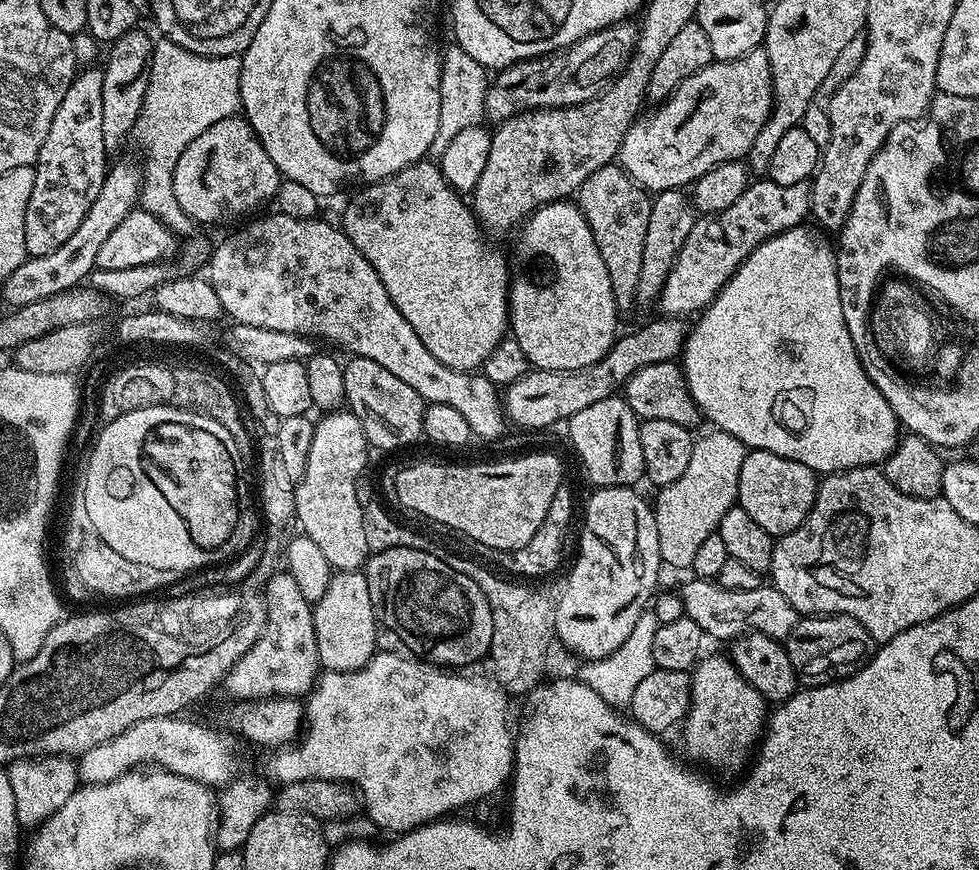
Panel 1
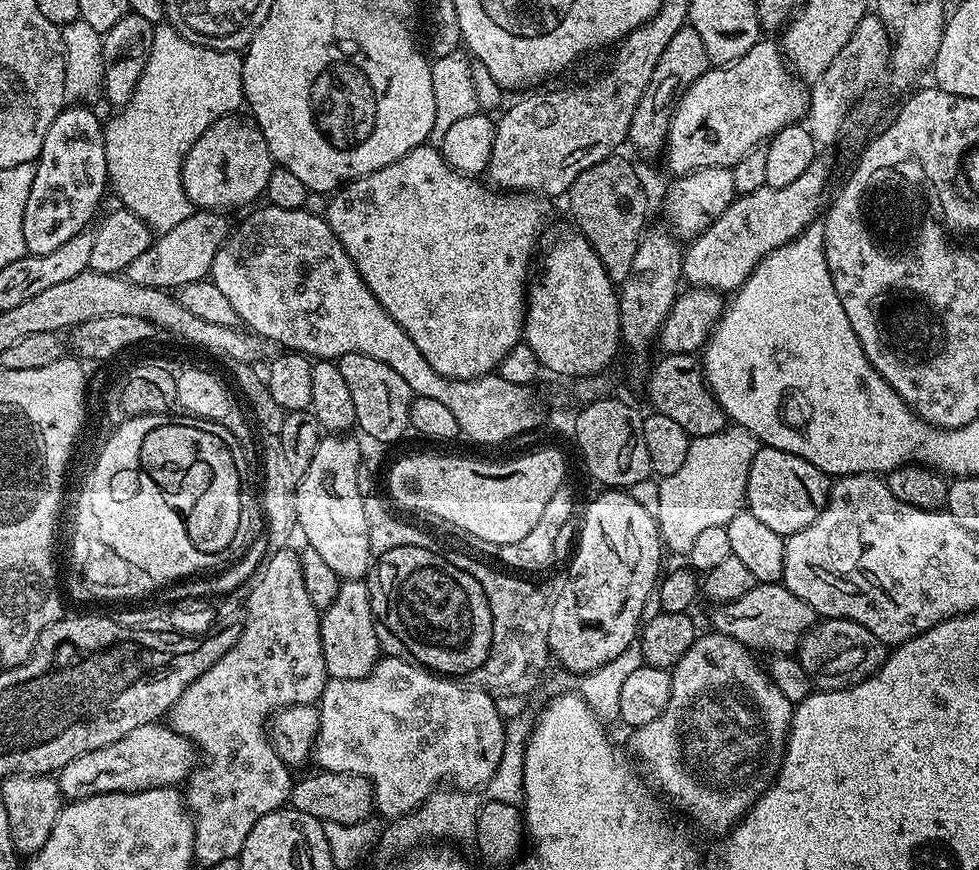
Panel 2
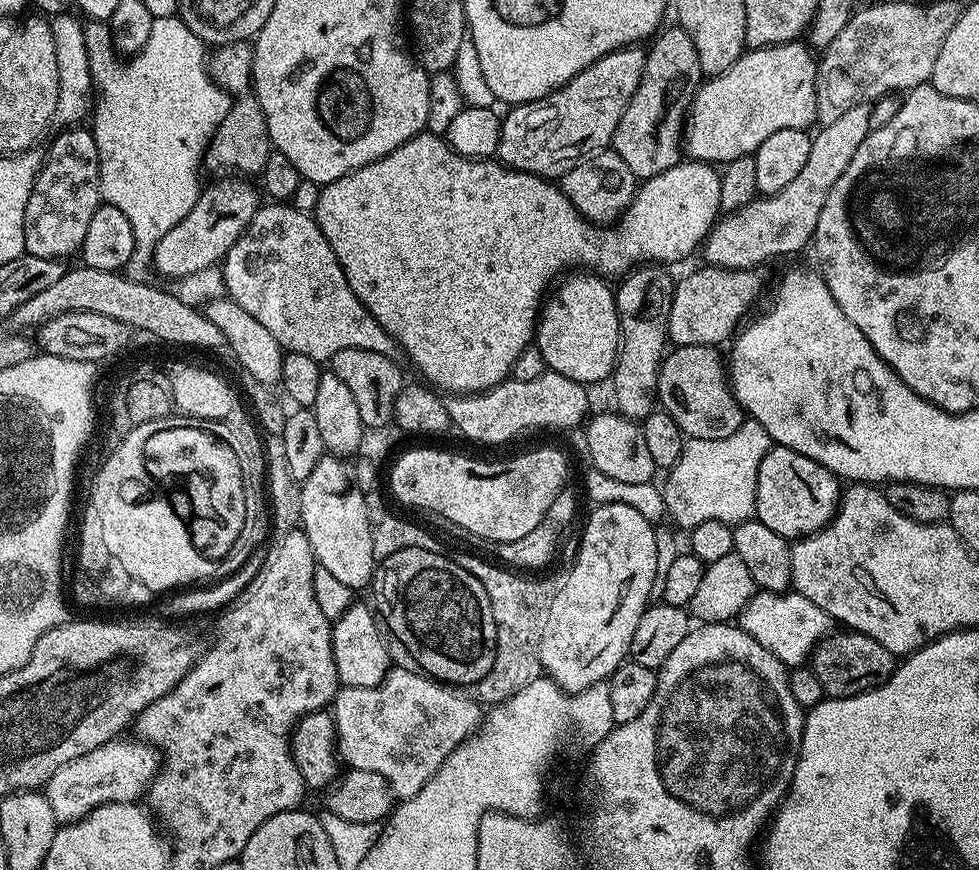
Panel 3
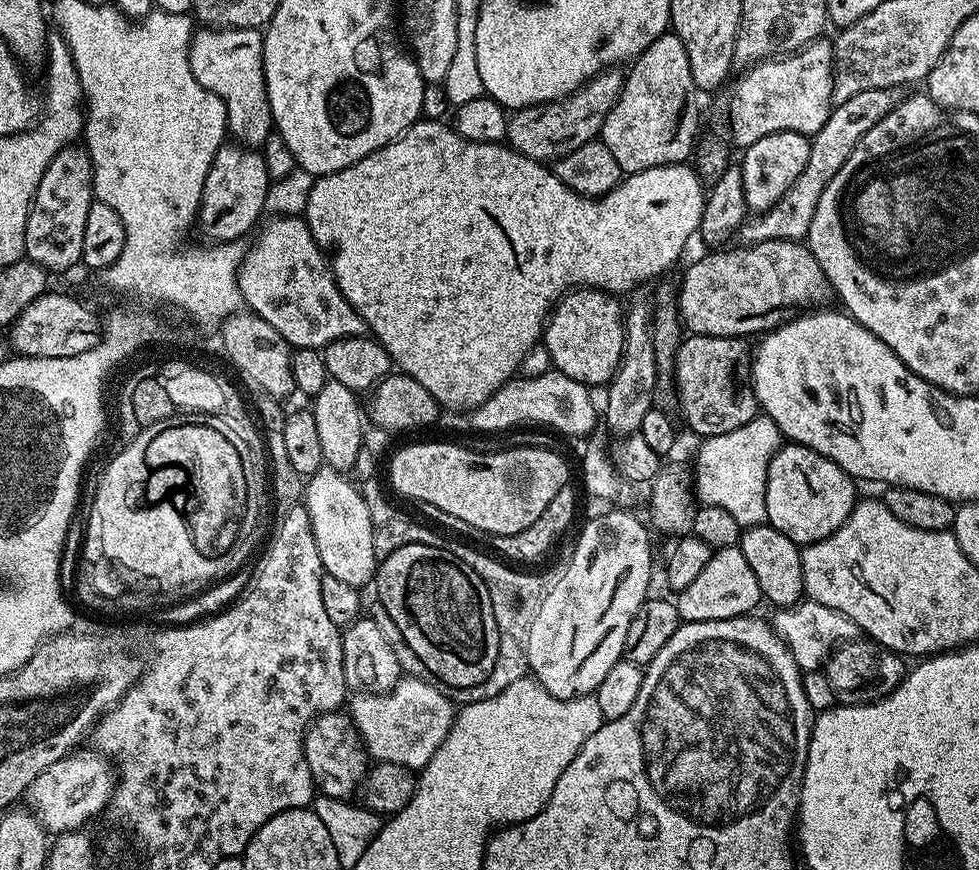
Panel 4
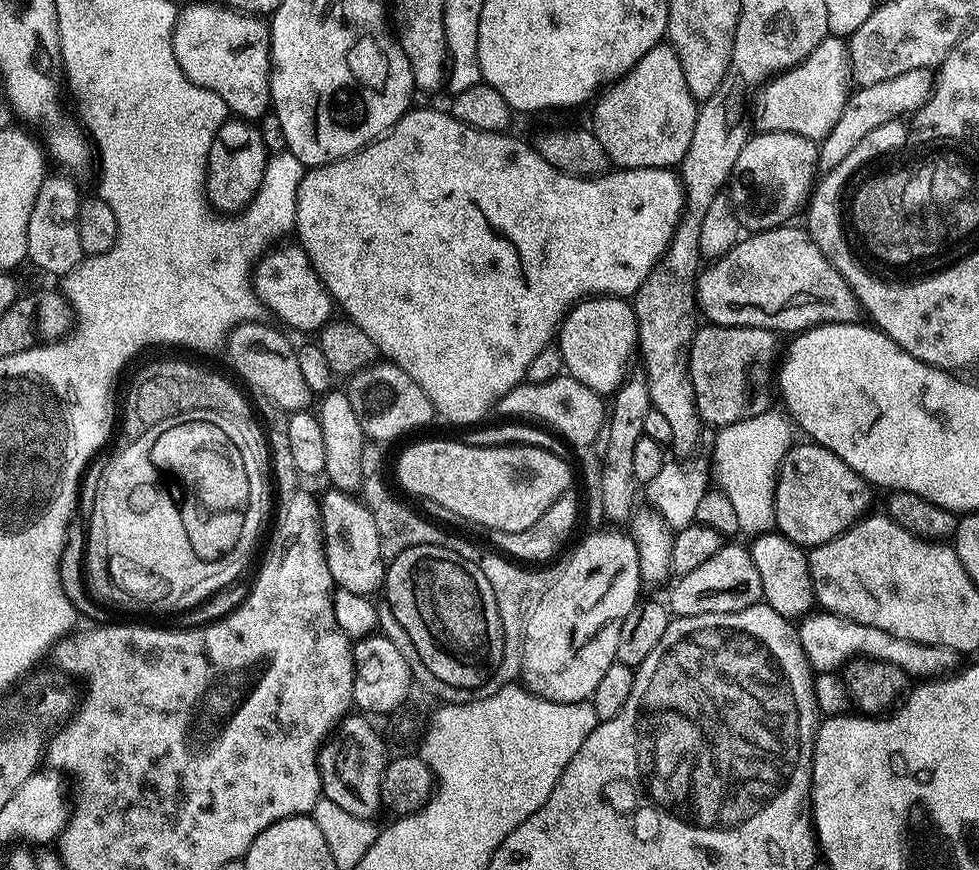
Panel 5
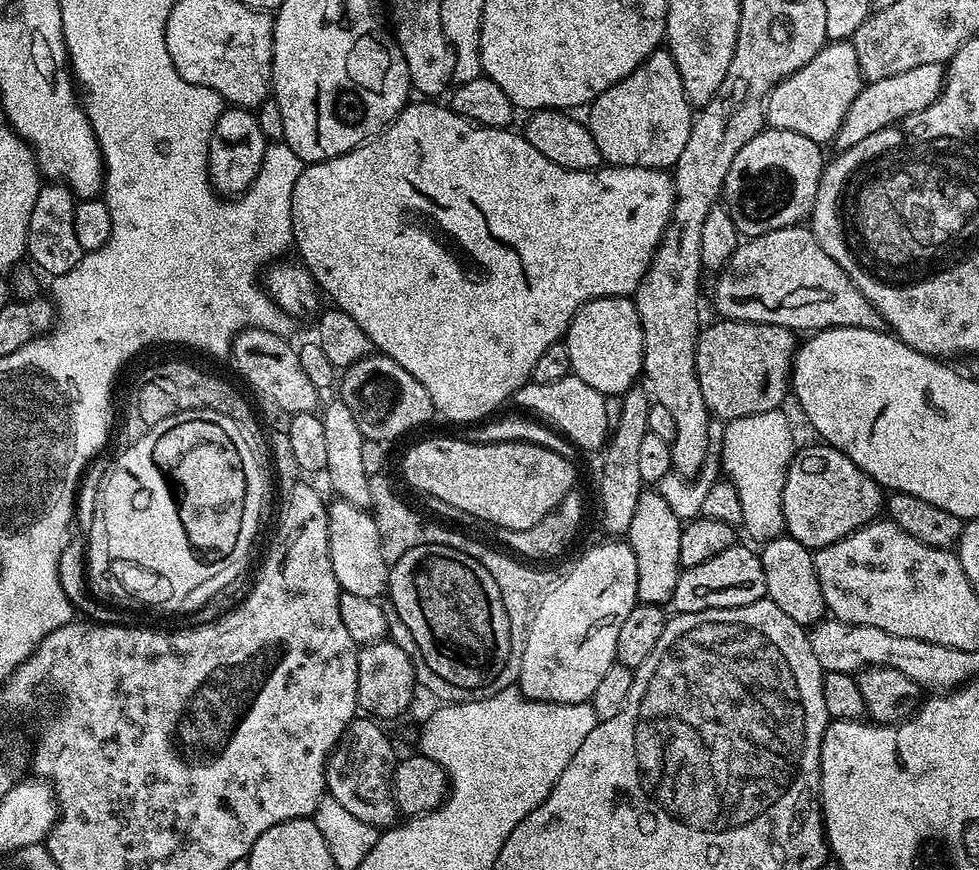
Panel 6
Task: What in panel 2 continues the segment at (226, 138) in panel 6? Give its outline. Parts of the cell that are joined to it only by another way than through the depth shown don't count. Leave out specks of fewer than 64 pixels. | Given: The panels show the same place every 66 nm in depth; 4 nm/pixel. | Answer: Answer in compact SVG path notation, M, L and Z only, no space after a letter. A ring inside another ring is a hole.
M194 210L186 218L178 220L170 230L159 233L150 247L142 250L142 254L124 268L124 279L138 286L165 290L179 290L190 282L205 279L211 273L214 254L218 254L230 235L230 223L226 217L219 212Z

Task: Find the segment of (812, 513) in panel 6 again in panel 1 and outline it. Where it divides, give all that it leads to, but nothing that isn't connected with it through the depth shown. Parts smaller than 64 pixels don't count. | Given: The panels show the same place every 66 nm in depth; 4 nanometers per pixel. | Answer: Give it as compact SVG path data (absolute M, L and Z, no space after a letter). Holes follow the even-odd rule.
M751 449L748 456L742 462L742 474L738 474L738 494L736 495L738 507L746 510L746 514L750 514L750 518L754 518L754 522L758 522L758 526L762 526L762 530L766 530L773 538L779 538L790 534L801 524L810 514L810 510L816 507L816 489L818 487L817 473L810 470L810 466L802 466L802 462L794 462L790 458L782 458L778 454L770 454L770 450Z

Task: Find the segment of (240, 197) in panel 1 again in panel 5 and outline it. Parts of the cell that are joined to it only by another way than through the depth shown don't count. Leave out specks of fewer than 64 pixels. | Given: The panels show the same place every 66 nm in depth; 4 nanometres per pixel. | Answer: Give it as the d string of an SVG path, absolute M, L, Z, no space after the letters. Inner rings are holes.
M217 4L181 7L172 32L172 49L182 74L198 86L218 94L233 117L259 122L272 107L272 34L259 15L243 14Z

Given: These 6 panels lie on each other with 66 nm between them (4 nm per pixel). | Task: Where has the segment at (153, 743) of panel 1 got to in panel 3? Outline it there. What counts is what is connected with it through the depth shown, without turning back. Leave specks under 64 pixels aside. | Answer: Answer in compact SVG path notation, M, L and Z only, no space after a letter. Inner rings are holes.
M117 738L98 746L98 750L90 750L90 754L82 754L82 758L70 758L66 766L58 766L54 774L48 779L46 785L46 795L50 806L54 810L57 821L71 822L80 820L88 812L92 812L103 804L131 804L139 801L145 795L148 785L160 771L162 763L161 753L147 740L131 738L124 740Z

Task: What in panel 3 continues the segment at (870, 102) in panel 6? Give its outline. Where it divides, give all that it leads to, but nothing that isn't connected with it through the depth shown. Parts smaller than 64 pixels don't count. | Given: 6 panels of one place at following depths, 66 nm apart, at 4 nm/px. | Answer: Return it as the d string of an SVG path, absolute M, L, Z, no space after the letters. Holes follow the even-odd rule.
M871 103L850 106L837 121L823 125L821 132L812 136L810 158L806 158L806 166L802 166L794 182L769 196L757 195L746 206L721 215L702 245L702 253L708 259L705 261L713 268L757 269L775 256L807 249L816 233L818 214L826 206L826 194L834 190L834 182L842 178L842 170L850 166L850 158L854 158L858 146L862 146L862 138L870 131L872 108Z

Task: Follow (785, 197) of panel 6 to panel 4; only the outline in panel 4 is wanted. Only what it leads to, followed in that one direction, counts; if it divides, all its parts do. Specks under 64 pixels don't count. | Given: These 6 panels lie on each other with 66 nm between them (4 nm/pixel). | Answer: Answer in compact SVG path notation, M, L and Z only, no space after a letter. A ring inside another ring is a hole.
M779 132L766 134L766 138L758 138L748 148L743 149L744 161L738 164L742 174L743 190L746 194L749 213L769 212L784 194L806 170L806 158L810 158L811 139L797 132Z

